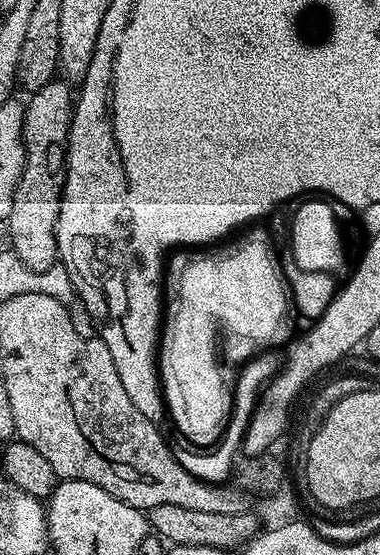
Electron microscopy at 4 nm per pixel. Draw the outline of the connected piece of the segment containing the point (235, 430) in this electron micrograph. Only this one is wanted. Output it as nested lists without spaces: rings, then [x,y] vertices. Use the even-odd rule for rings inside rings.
[[[263,352],[255,358],[251,358],[249,362],[241,367],[238,379],[235,382],[233,412],[230,415],[230,421],[228,421],[226,425],[226,431],[217,446],[196,451],[193,451],[193,449],[188,446],[183,446],[184,448],[177,447],[175,449],[178,463],[180,463],[190,475],[194,475],[202,481],[213,482],[215,484],[225,481],[227,479],[225,477],[229,472],[231,475],[235,460],[237,459],[236,454],[238,453],[239,455],[241,451],[242,442],[246,436],[247,424],[250,423],[250,418],[254,414],[254,409],[257,406],[261,392],[280,368],[280,360],[279,358],[277,360],[273,354],[275,353]],[[192,453],[194,453],[192,456],[193,460],[202,466],[198,466],[189,460]]]

